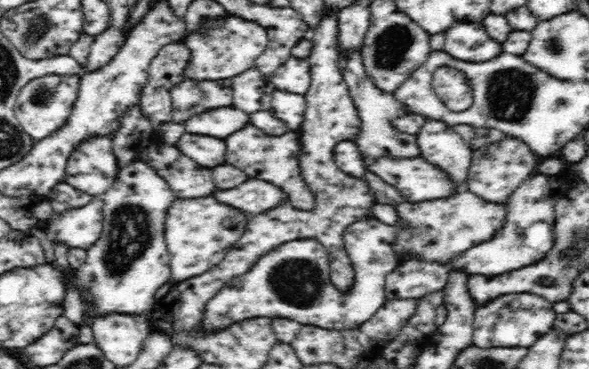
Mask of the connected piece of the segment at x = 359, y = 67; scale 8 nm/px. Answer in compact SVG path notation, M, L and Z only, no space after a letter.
M360 49L349 53L345 62L347 65L342 70L342 76L348 85L349 95L356 105L357 116L361 118L360 130L354 142L366 165L379 157L396 157L397 159L419 157L421 150L416 143L416 135L411 136L400 132L393 126L393 121L404 112L402 105L393 97L393 94L383 93L375 87L365 71Z

